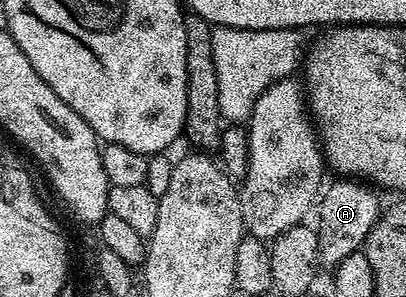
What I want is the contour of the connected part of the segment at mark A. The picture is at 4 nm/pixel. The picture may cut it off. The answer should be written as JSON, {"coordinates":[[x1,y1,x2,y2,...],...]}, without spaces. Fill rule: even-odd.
{"coordinates":[[360,180,336,181,340,182,334,183,329,190,327,187,318,198,318,252,321,263,328,268,334,268,339,262,346,260,346,256,357,253,363,247,370,228,374,228,382,213,381,195,371,185]]}

